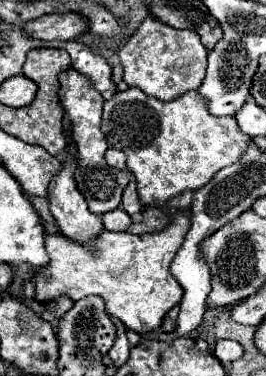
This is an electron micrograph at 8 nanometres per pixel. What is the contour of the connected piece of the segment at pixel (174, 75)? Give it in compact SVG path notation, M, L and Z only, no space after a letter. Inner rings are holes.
M153 17L143 19L137 31L119 47L119 59L125 69L123 81L159 101L173 101L187 91L199 89L207 69L207 49L197 33L171 29Z

